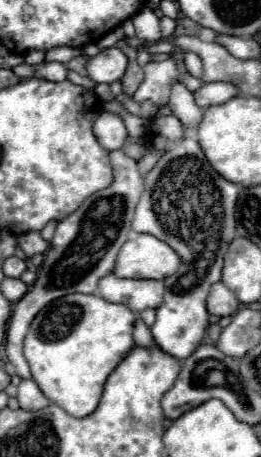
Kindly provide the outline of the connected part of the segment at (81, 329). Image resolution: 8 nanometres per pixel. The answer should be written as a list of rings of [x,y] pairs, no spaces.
[[[71,293],[67,297],[55,299],[47,309],[41,309],[31,323],[31,329],[25,337],[25,357],[29,361],[33,381],[39,385],[43,395],[71,413],[73,417],[87,417],[91,415],[101,399],[103,385],[109,377],[109,373],[119,365],[119,361],[131,351],[135,345],[131,333],[133,333],[133,323],[137,315],[127,309],[125,305],[109,303],[103,301],[99,295],[83,295],[83,293]]]

